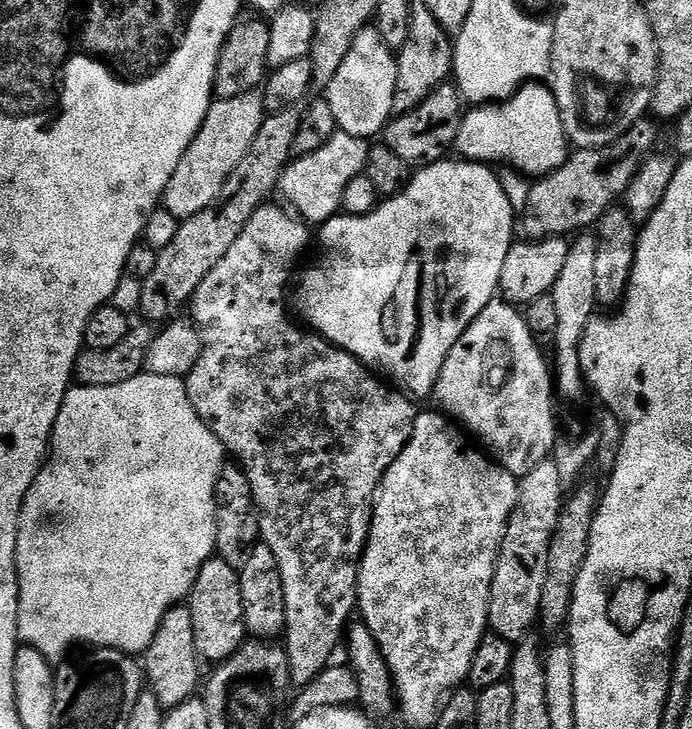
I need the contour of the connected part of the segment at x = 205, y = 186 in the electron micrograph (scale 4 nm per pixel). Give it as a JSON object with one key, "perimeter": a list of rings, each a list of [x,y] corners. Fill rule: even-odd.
{"perimeter":[[[259,91],[238,94],[238,98],[213,99],[198,134],[182,154],[182,162],[178,162],[178,170],[174,170],[174,178],[166,186],[162,207],[182,221],[213,204],[226,178],[234,174],[234,166],[246,158],[246,150],[258,138],[265,115],[264,97]]]}

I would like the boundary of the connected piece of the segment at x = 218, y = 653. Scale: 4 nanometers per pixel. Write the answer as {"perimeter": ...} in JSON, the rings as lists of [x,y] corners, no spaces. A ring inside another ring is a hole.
{"perimeter":[[[219,558],[205,562],[192,587],[190,607],[194,618],[194,646],[205,665],[223,664],[246,643],[248,627],[244,621],[237,565]]]}

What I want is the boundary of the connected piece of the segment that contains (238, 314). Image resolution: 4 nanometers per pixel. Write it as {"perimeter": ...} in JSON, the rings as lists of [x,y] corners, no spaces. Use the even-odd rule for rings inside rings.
{"perimeter":[[[269,202],[259,208],[250,218],[250,222],[246,222],[246,230],[238,234],[234,246],[230,246],[230,251],[220,259],[218,266],[214,266],[214,270],[210,270],[206,278],[202,278],[202,286],[198,286],[190,301],[190,316],[199,328],[202,338],[202,354],[194,370],[190,370],[190,374],[184,380],[184,385],[198,418],[202,418],[206,426],[210,426],[225,453],[243,470],[250,482],[250,490],[254,494],[260,513],[260,540],[266,546],[270,546],[270,550],[274,550],[274,558],[278,558],[282,590],[286,594],[286,626],[282,644],[288,654],[292,683],[297,689],[302,689],[314,682],[314,678],[318,678],[324,668],[329,667],[330,654],[334,654],[334,650],[341,647],[344,633],[357,611],[356,587],[360,577],[360,559],[364,557],[364,547],[368,545],[368,531],[372,525],[376,493],[380,491],[386,470],[410,442],[418,407],[416,408],[417,401],[403,390],[387,392],[372,377],[375,375],[346,350],[337,348],[335,344],[311,330],[305,330],[299,323],[292,324],[291,318],[288,317],[288,308],[284,305],[284,295],[287,292],[289,295],[288,279],[296,268],[296,259],[308,248],[310,228],[299,215],[293,214],[287,207],[284,208],[279,208],[275,202]]]}

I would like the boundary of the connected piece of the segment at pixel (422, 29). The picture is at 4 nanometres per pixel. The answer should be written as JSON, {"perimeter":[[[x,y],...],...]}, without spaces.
{"perimeter":[[[422,3],[412,5],[412,21],[410,22],[410,38],[406,46],[398,49],[398,86],[394,90],[393,113],[396,116],[406,114],[414,110],[434,90],[438,90],[453,75],[452,53],[454,40],[449,33],[444,31],[443,26],[430,14],[430,10]]]}

